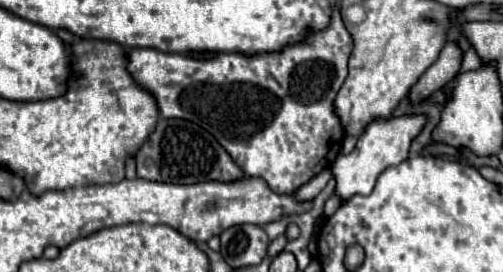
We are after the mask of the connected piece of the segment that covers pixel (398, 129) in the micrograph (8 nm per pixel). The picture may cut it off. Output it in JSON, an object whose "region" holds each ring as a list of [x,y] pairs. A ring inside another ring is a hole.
{"region":[[[411,113],[411,115],[401,115],[401,117],[375,117],[365,131],[361,133],[361,137],[357,139],[357,147],[353,149],[351,155],[343,155],[339,159],[335,159],[331,171],[335,175],[337,187],[335,193],[347,201],[347,197],[355,195],[355,193],[371,193],[375,187],[377,177],[391,165],[399,165],[401,161],[405,161],[409,157],[409,147],[413,143],[413,139],[423,131],[425,123],[429,121],[427,115],[423,113]]]}

